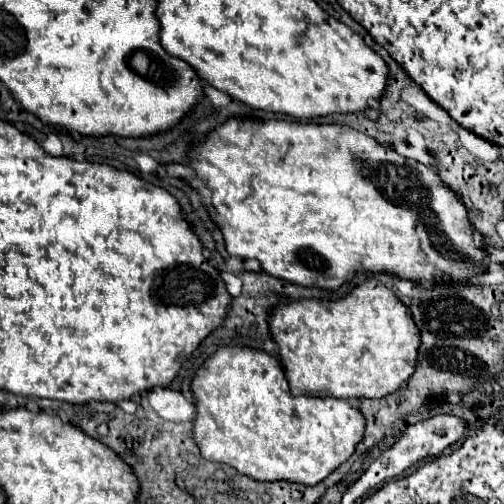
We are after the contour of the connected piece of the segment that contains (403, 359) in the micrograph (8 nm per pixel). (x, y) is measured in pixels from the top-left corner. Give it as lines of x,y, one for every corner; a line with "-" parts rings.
367,280
361,286
357,286
347,298
329,302
329,300
301,300
301,302
291,302
285,306
279,306
277,312
271,314
269,318
269,326
271,326
271,334
273,340
279,346
279,354
283,360
283,368
285,368
285,376
291,384
293,394
311,394
311,396
333,396
333,398
385,398
389,396
389,392
397,392
397,388
401,388
401,384
405,380
409,380
409,376
413,376
415,366
417,366
417,348
421,346
421,334
417,332
417,326
413,324
413,318
409,316
409,308
387,288
383,286
379,280

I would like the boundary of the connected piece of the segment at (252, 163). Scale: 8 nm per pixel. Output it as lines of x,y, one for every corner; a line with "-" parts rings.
231,118
223,126
215,128
209,138
205,138
199,144
193,144
191,150
191,168
197,172
197,178
193,186
199,190
203,204
209,208
211,218
221,226
223,238
225,238
225,248
231,256
239,258
257,258
263,266
265,272
271,276
277,276
281,280
287,280
291,284
301,284
301,286
315,286
321,290
339,290
343,284
351,282
355,274
359,272
387,272
403,280
417,282
425,276
431,276
437,282
449,280
455,276
457,282
469,284
471,278
479,276
485,272
489,258
481,246
475,244
473,236
473,224
467,216
465,204
459,198
457,192
453,192
449,186
443,184
439,178
437,170
431,166
423,166
417,160
405,158
397,154
393,148
385,148
377,144
373,138
365,136
363,132
357,132
349,126
339,126
339,124
301,124
301,122
289,122
289,120
237,120

